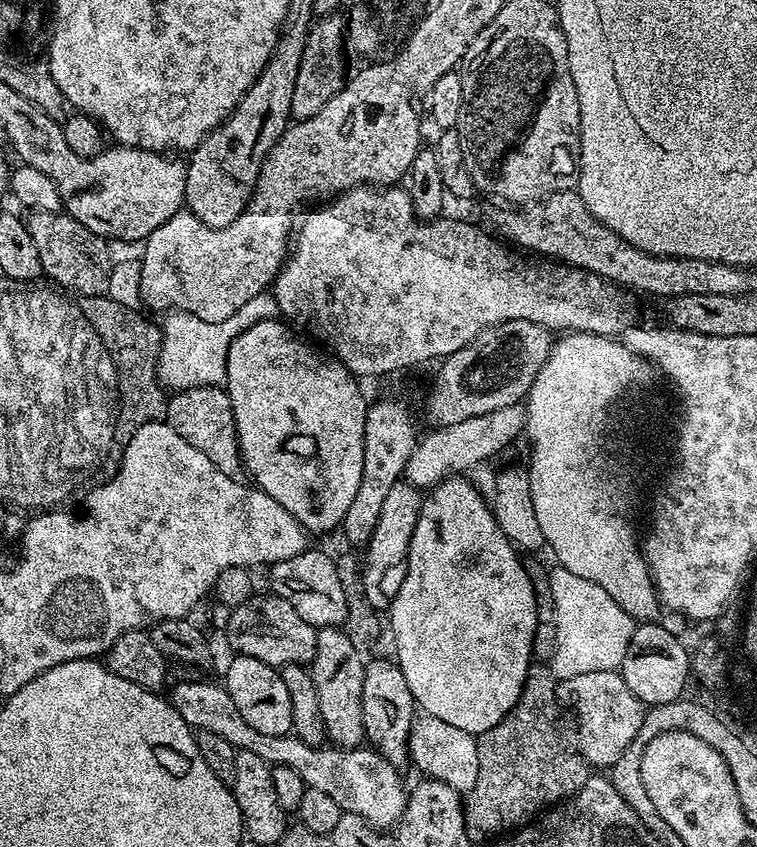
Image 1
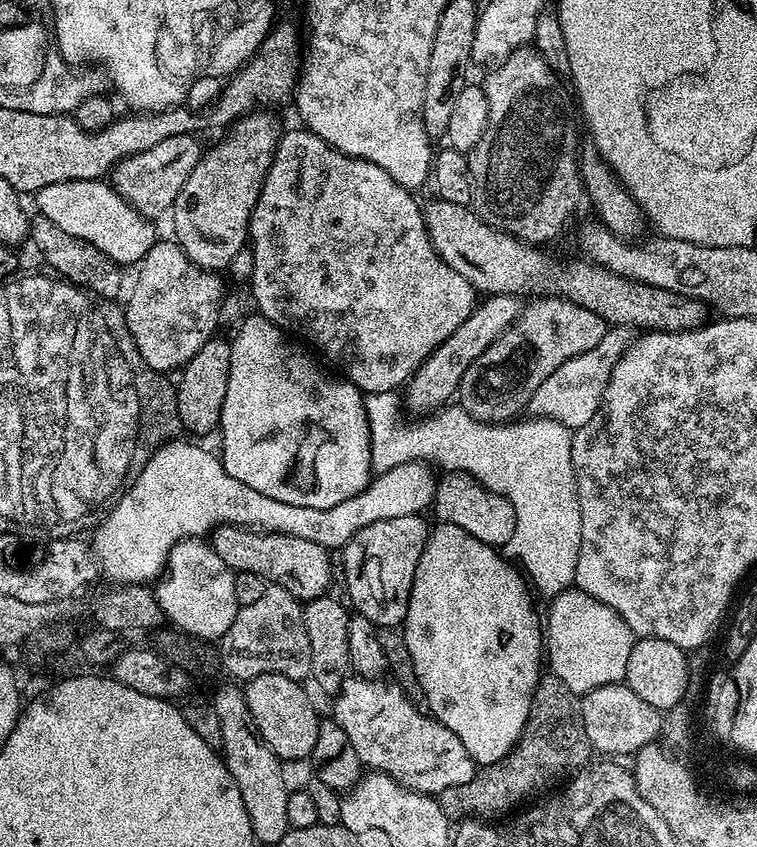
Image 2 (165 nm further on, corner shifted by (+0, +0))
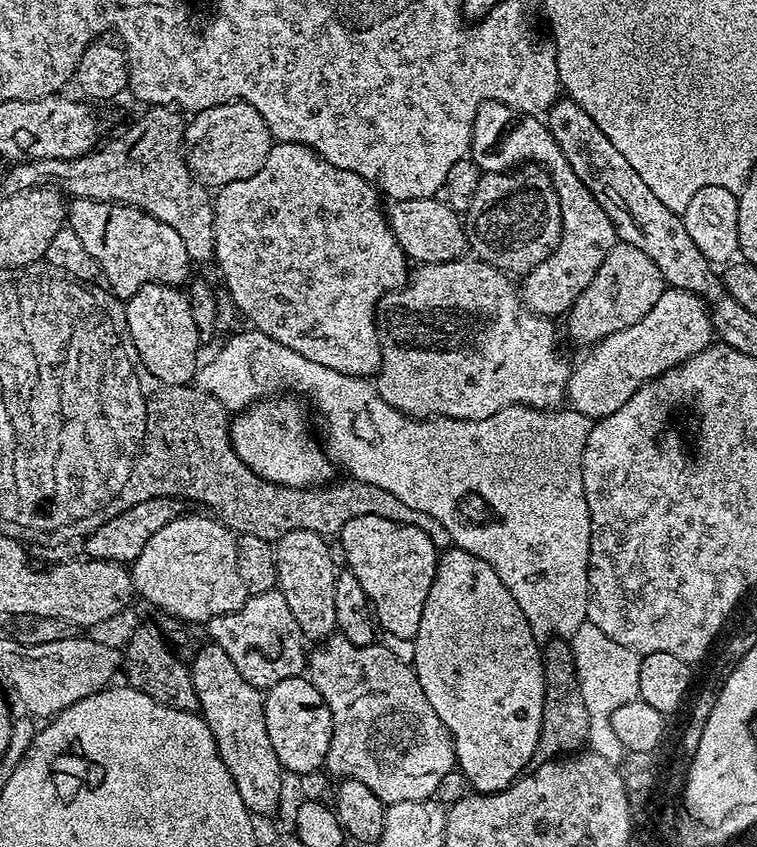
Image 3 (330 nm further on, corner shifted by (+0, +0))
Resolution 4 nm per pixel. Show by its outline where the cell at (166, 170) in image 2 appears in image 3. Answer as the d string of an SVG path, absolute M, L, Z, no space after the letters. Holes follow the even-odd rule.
M243 102L219 104L195 113L185 129L184 142L188 169L196 173L201 184L212 190L258 174L274 143L262 114Z

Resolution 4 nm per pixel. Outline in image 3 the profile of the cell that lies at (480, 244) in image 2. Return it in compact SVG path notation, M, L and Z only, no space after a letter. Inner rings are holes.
M431 196L393 200L387 205L386 215L394 238L398 238L398 244L409 261L417 265L441 264L461 259L465 255L468 237L461 213L453 210L443 199Z

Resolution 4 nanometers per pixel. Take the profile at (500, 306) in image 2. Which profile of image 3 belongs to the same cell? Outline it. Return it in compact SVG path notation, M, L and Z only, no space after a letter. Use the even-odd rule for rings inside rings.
M493 100L480 104L478 114L474 114L470 159L472 163L480 167L481 173L506 172L523 165L520 164L523 160L529 160L532 163L529 165L539 166L551 175L562 214L562 234L558 246L552 251L550 258L546 258L546 262L534 266L534 270L523 277L518 291L524 307L535 316L563 317L578 298L578 294L582 294L582 290L586 290L586 286L590 286L590 282L594 282L594 274L598 274L598 266L602 266L606 254L610 254L610 250L618 243L614 222L610 222L610 218L606 218L606 210L602 210L602 206L598 206L598 198L594 198L594 194L590 194L590 190L586 190L582 178L578 178L578 174L574 174L570 162L566 162L566 154L562 154L558 142L555 141L547 123L540 116L519 116L510 106L499 104Z

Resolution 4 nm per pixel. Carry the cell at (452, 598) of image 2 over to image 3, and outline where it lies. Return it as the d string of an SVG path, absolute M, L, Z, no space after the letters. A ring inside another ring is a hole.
M451 547L439 553L436 561L436 573L434 582L430 586L430 594L426 594L426 606L422 610L422 622L418 625L418 634L414 641L416 653L410 656L411 663L418 682L422 686L422 694L426 694L426 702L434 706L438 718L448 728L456 745L456 763L459 771L463 772L464 779L472 784L477 793L487 794L500 792L503 788L509 788L514 781L533 763L538 738L542 730L542 710L544 709L544 658L541 645L537 644L534 634L530 630L530 622L526 622L526 614L518 610L518 602L514 602L514 594L506 590L502 578L482 562L482 558L474 558L474 554L466 554L466 550Z

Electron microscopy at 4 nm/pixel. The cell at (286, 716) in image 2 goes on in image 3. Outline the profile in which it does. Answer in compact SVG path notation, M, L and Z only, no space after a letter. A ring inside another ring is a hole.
M303 675L286 678L264 692L266 730L270 734L270 746L278 754L278 762L285 773L302 774L319 772L325 767L332 737L332 715L326 698L318 694L311 680Z

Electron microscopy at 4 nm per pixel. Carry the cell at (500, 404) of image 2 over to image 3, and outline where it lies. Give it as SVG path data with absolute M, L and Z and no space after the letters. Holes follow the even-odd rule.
M618 242L606 254L602 266L598 266L598 274L594 274L594 282L578 294L571 308L566 313L568 332L576 340L585 340L588 346L595 346L610 334L618 334L618 330L626 330L626 326L634 326L634 322L642 322L650 310L654 310L654 302L662 298L666 285L658 266L637 250L623 242Z

